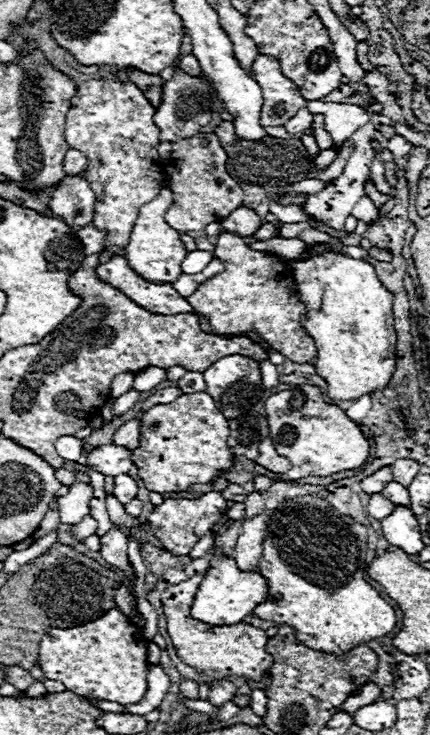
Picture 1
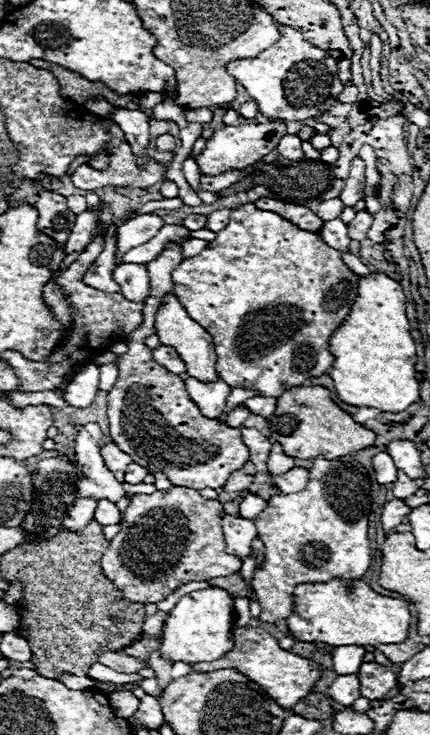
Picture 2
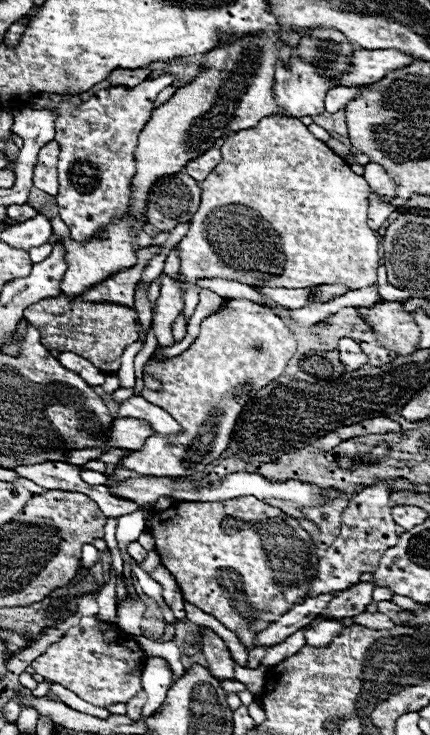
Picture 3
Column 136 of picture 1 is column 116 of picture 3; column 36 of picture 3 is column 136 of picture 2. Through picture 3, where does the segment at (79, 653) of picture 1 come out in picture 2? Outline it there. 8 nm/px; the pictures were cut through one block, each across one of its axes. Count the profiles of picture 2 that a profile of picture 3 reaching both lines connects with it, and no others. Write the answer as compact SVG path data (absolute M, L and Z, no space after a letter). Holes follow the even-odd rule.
M123 650L114 652L100 652L98 654L98 662L120 672L120 674L134 674L142 668L148 668L144 660L138 660L138 658L132 658L128 656Z

